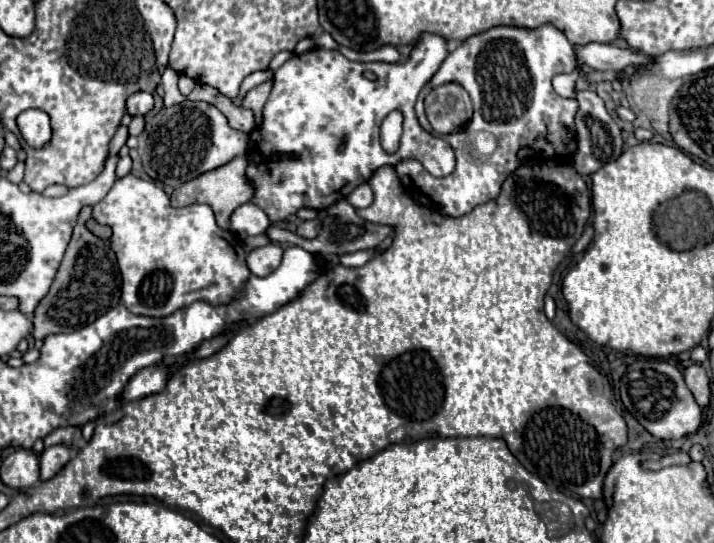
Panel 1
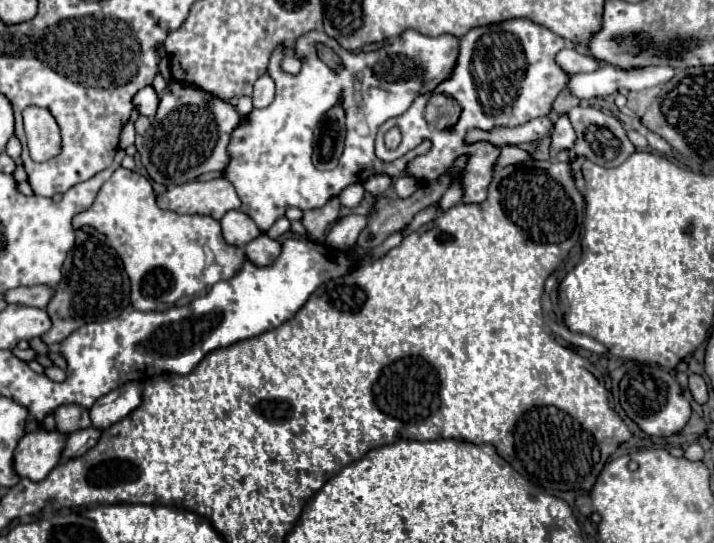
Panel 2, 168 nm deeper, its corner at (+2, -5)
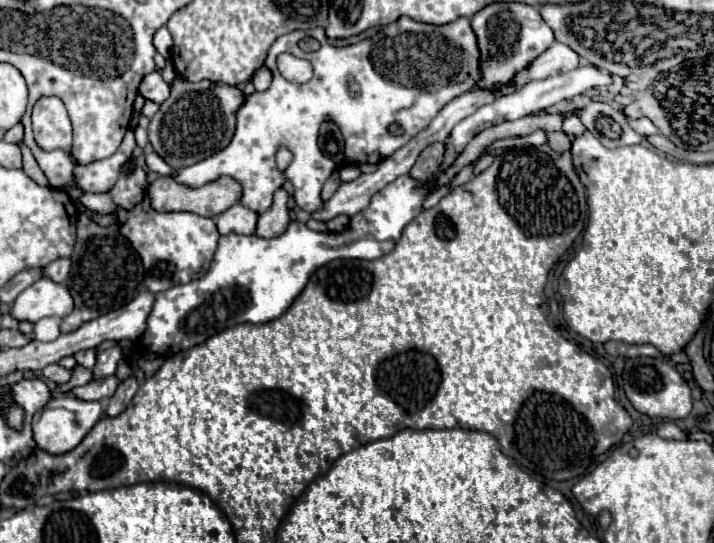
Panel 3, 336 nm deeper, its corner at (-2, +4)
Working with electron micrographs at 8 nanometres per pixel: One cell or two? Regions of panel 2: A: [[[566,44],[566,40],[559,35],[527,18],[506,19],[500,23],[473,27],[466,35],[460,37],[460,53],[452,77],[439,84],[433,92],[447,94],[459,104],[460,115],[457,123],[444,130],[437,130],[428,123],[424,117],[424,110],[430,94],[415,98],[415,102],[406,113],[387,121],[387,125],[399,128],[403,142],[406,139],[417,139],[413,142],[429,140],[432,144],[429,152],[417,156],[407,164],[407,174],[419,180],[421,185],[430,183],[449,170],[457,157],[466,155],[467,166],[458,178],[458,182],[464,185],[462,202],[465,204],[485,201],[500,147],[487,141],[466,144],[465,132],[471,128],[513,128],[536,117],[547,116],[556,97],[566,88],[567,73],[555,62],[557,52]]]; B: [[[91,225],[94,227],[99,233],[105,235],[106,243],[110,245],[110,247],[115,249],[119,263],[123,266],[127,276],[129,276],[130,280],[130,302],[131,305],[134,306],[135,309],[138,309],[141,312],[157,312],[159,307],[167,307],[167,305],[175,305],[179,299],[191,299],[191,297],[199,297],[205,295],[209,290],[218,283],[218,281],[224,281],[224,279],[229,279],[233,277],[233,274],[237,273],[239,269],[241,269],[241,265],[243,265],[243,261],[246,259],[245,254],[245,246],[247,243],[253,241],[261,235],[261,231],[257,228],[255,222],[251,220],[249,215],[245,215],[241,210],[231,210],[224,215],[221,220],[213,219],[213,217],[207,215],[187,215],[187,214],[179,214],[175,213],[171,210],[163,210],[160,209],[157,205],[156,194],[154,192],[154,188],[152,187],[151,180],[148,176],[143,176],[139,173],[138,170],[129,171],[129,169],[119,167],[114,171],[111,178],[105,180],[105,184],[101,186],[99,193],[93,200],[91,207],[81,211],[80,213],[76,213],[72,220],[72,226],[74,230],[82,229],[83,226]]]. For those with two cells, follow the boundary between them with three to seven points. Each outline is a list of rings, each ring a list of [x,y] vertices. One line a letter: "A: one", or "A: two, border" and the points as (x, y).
A: one
B: two, border (219, 220), (221, 234), (224, 239), (229, 244), (235, 244), (243, 249)

